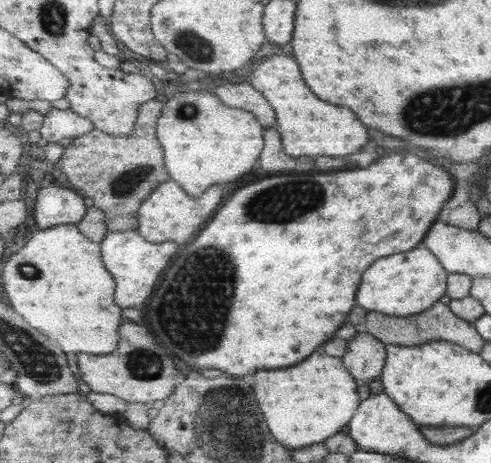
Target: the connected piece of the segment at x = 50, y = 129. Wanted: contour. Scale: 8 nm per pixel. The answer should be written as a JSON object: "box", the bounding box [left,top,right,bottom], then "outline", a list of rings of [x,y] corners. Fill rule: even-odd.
{"box":[39,108,95,142],"outline":[[[52,108],[45,115],[45,122],[39,129],[41,137],[49,142],[60,141],[66,137],[77,138],[90,133],[95,128],[94,122],[74,110]]]}

